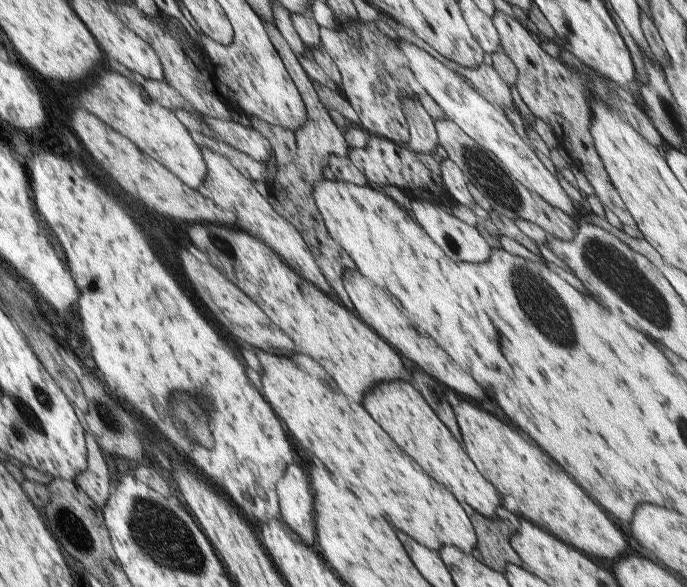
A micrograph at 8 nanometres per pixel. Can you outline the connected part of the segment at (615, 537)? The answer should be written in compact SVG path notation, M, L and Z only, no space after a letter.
M459 400L453 406L457 426L461 430L461 446L465 448L477 470L489 480L501 496L511 496L517 504L519 518L547 530L563 544L583 556L617 562L627 552L627 542L599 506L579 488L547 454L535 444L527 444L513 428L501 424L495 416L479 410L471 402Z

